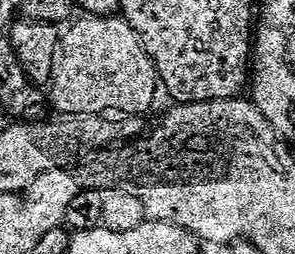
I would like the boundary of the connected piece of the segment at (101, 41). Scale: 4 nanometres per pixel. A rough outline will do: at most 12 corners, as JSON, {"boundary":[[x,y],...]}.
{"boundary":[[122,16],[61,38],[49,102],[143,116],[161,82]]}

